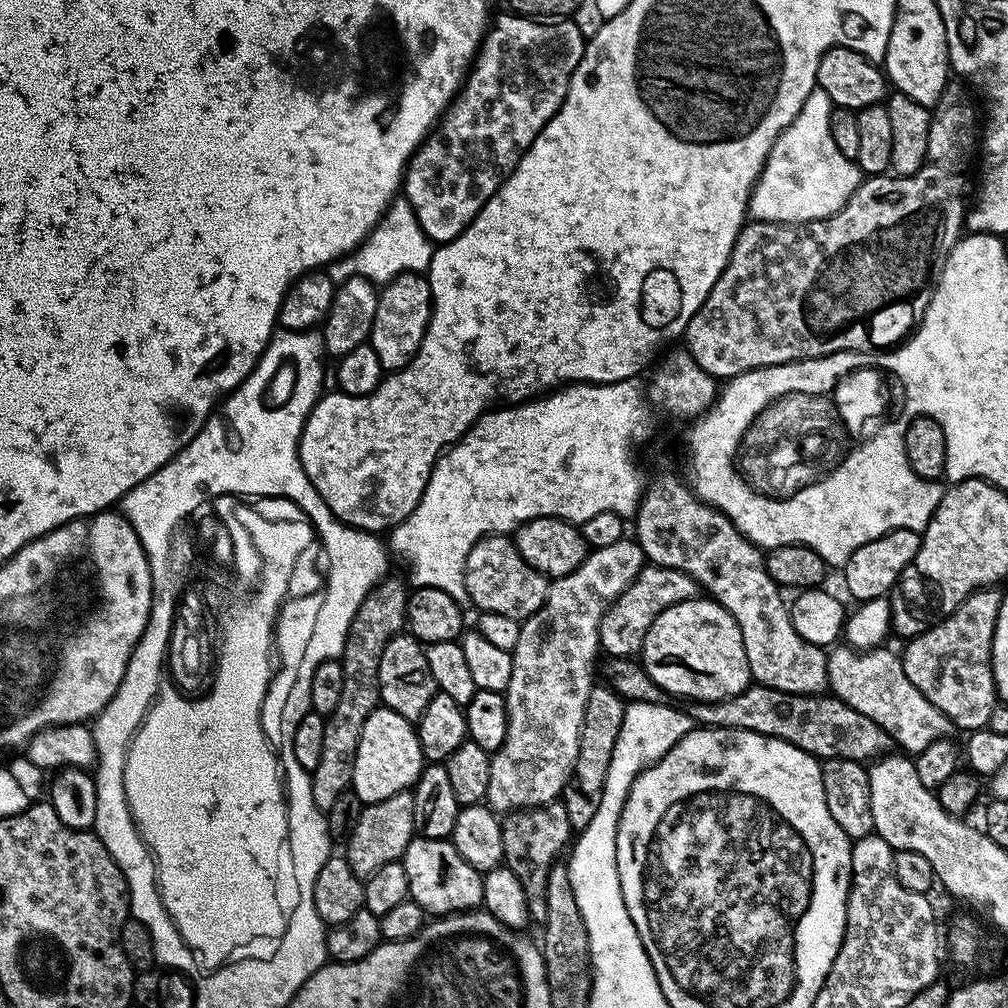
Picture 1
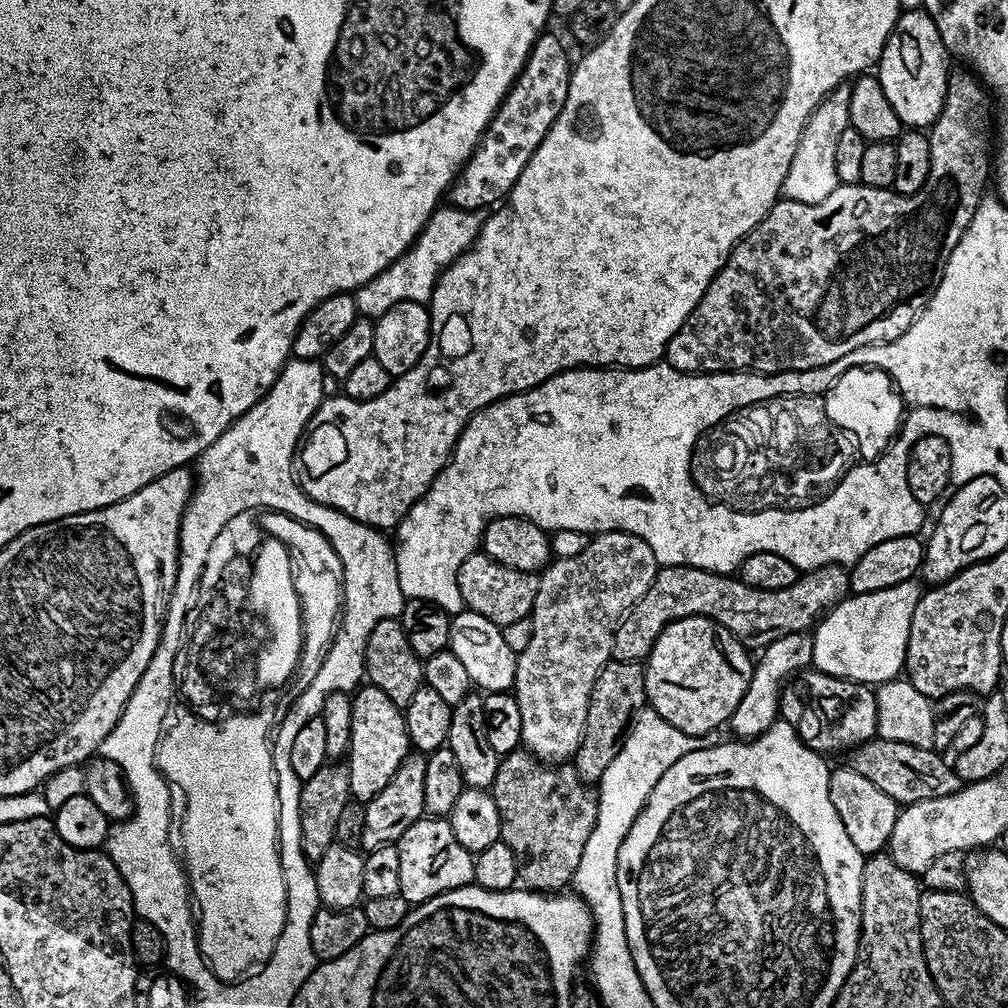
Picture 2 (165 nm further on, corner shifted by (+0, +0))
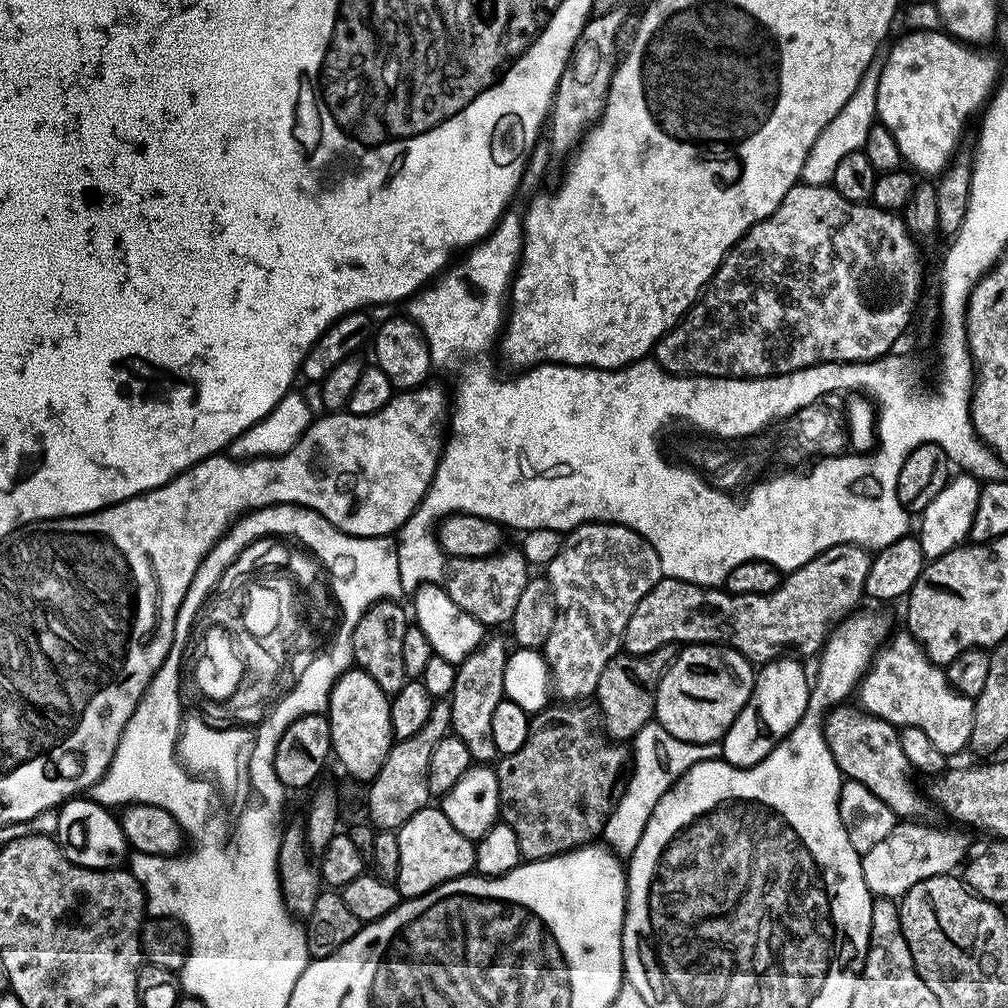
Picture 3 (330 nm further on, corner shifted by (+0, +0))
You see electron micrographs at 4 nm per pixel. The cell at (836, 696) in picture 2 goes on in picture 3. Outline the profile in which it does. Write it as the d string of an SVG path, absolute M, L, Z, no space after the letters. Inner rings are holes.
M837 706L823 718L824 737L832 751L834 762L841 773L854 782L862 782L872 793L878 794L886 806L904 822L920 822L930 809L930 801L912 781L912 763L902 754L900 733L895 724L871 716L859 706Z

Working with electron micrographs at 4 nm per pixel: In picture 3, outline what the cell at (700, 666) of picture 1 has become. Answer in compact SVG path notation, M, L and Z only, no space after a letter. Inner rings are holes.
M686 644L677 651L676 658L665 671L656 688L655 723L662 725L674 738L695 744L715 744L723 741L734 718L746 706L756 685L753 661L738 650L723 644Z

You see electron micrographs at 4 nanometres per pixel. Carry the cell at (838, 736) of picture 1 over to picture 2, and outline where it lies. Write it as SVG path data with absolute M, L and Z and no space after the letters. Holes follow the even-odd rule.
M873 738L857 748L851 749L850 767L858 770L862 778L870 778L882 794L886 794L897 805L903 806L914 802L926 802L930 798L946 798L946 794L960 791L962 782L952 769L951 763L943 760L939 751L932 748L910 746L910 742L890 742Z

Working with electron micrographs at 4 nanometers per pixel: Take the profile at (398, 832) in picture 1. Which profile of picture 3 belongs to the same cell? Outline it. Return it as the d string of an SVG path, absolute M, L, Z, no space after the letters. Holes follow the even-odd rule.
M437 699L430 710L430 718L426 718L422 725L422 730L418 730L418 734L410 734L410 738L393 743L386 754L386 762L382 762L382 770L378 770L376 779L367 785L368 816L372 819L373 829L398 830L403 824L410 822L410 818L414 818L418 810L429 807L430 754L434 754L434 746L438 746L440 739L449 735L452 727L451 709L451 699Z

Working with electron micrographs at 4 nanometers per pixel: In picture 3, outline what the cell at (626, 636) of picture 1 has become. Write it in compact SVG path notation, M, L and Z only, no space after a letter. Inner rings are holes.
M860 544L830 546L825 552L806 562L806 566L787 573L770 594L734 594L716 586L662 578L656 583L654 590L650 590L650 594L646 594L646 598L642 598L638 606L634 606L634 614L630 614L630 622L626 622L623 651L630 656L641 656L669 646L723 644L738 650L760 666L781 659L787 653L784 652L787 648L792 651L789 653L799 654L801 657L815 657L832 632L861 607L859 604L860 600L865 599L866 574L870 574L872 558L873 553Z

